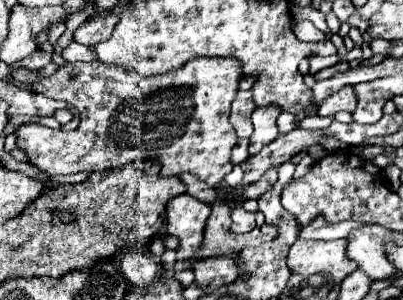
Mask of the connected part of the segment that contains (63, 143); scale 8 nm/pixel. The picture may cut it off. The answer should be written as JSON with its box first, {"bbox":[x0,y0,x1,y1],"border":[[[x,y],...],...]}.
{"bbox":[16,57,242,187],"border":[[[196,57],[194,61],[188,61],[186,65],[182,65],[182,69],[174,69],[170,73],[162,73],[162,75],[152,75],[152,77],[144,77],[140,73],[134,73],[134,71],[126,71],[122,67],[114,67],[114,65],[104,65],[104,63],[64,63],[52,77],[46,77],[38,83],[31,83],[29,86],[36,93],[41,93],[46,97],[50,97],[55,100],[66,101],[74,108],[82,108],[82,119],[80,119],[80,127],[74,129],[74,131],[56,131],[56,129],[50,129],[50,127],[42,127],[42,125],[36,125],[36,123],[26,123],[22,125],[18,131],[16,131],[16,145],[26,151],[30,163],[34,163],[36,167],[40,167],[44,173],[48,175],[68,175],[68,173],[78,173],[78,171],[86,171],[86,173],[94,173],[94,171],[106,171],[106,169],[116,169],[116,167],[122,167],[126,163],[132,163],[132,161],[138,161],[138,159],[150,159],[150,161],[158,161],[160,163],[160,177],[172,177],[172,175],[178,175],[182,171],[188,171],[188,173],[194,173],[198,175],[202,181],[206,181],[210,187],[216,187],[226,173],[232,171],[232,161],[230,161],[230,151],[232,147],[236,145],[236,133],[234,133],[234,127],[230,125],[228,121],[228,115],[230,115],[230,103],[232,99],[236,97],[236,91],[238,91],[238,81],[242,77],[242,71],[240,71],[240,63],[236,59],[220,59],[220,57]]]}

